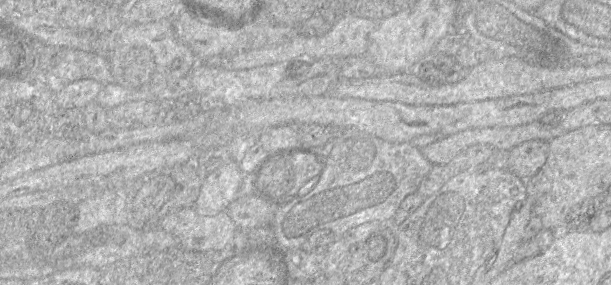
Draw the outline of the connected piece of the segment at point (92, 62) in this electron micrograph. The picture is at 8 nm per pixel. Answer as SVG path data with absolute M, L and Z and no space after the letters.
M60 49L53 66L46 71L70 82L80 79L94 79L102 85L114 82L106 55L78 49Z

